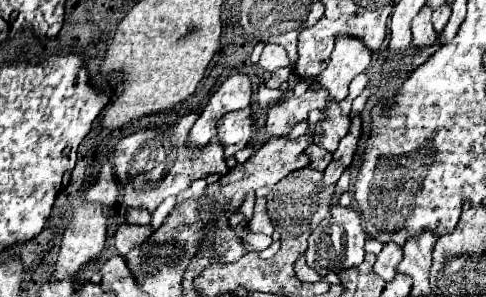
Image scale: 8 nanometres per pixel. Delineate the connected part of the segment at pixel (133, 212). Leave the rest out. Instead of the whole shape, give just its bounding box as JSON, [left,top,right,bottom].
[126,208,152,224]

